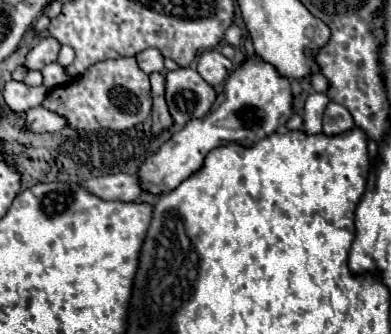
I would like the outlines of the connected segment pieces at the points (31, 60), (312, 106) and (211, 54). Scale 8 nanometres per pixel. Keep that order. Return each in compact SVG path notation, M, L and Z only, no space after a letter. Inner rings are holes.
M52 36L40 38L40 42L28 52L24 64L28 66L28 70L42 70L46 64L56 62L58 52L60 52L60 42L56 38Z
M310 94L304 106L304 132L306 134L322 134L322 116L324 108L330 102L326 94Z
M206 50L200 54L196 62L198 74L210 84L210 86L220 86L230 72L234 70L232 62L220 52L220 50Z

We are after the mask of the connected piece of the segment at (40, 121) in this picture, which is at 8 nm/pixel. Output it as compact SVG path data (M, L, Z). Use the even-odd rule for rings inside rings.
M36 106L26 112L26 126L32 132L58 132L68 124L68 120L44 106Z

